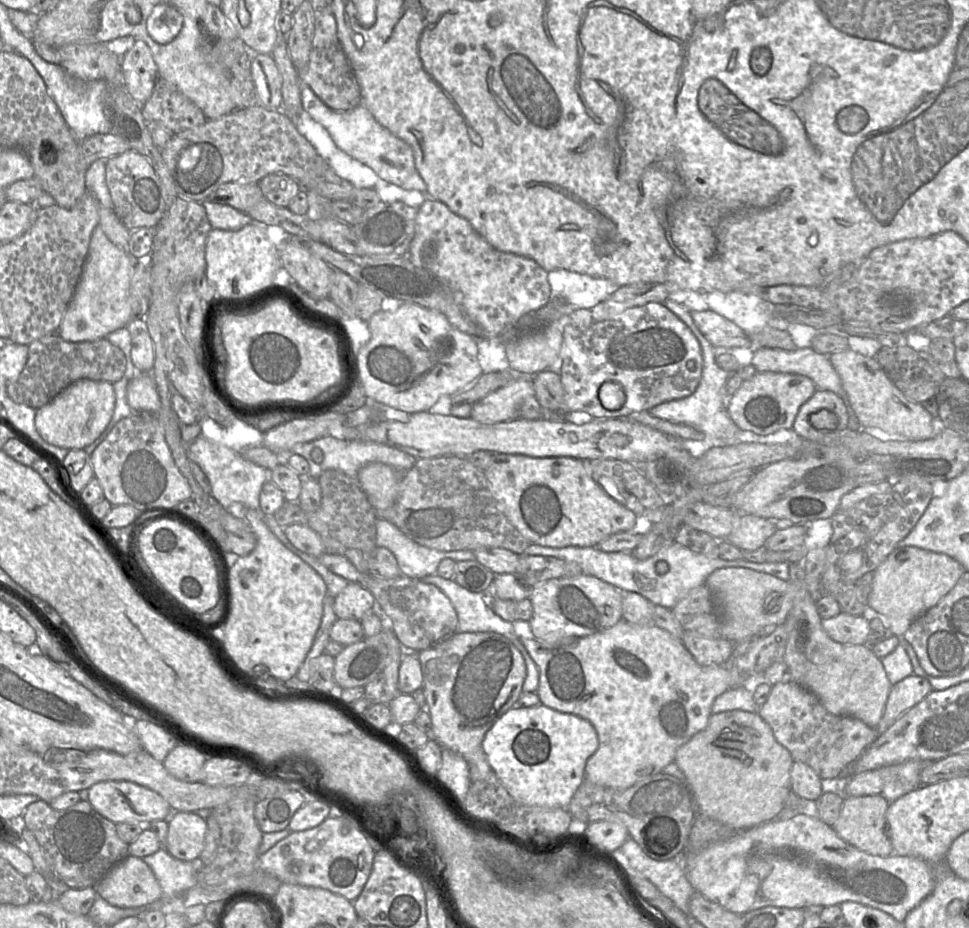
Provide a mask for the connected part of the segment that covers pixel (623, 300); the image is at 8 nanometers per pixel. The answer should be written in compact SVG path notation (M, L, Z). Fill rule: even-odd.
M635 284L622 286L606 300L609 315L617 315L632 307L645 304L665 303L669 299L672 288L665 284Z

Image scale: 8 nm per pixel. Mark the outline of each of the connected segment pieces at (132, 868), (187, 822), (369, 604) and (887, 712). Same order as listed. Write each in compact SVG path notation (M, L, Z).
M132 855L115 864L95 889L108 903L121 908L151 904L163 896L152 869L142 858Z
M172 811L164 848L173 857L184 861L200 858L204 849L207 823L195 812Z
M350 582L335 596L333 610L337 618L361 621L370 611L377 610L377 606L368 589Z
M913 674L892 685L883 712L882 724L888 728L932 691L933 688L927 679Z

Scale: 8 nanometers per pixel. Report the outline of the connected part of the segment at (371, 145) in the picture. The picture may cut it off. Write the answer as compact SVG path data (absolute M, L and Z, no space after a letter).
M302 85L300 92L303 109L327 130L340 150L371 168L383 181L404 190L417 190L428 194L426 184L416 170L411 147L379 124L366 107L359 104L349 111L334 111L327 107L309 86Z

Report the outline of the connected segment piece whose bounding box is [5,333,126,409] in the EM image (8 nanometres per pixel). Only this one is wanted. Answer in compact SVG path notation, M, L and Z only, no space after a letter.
M53 333L28 345L27 362L16 380L5 382L6 392L17 404L38 409L77 380L90 379L114 383L123 376L125 366L126 358L123 351L106 338L70 342Z

